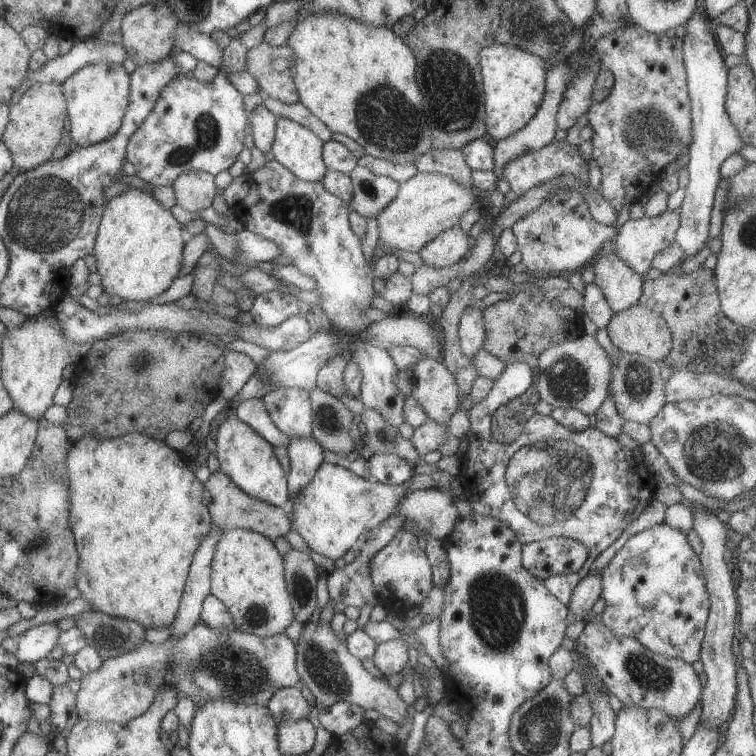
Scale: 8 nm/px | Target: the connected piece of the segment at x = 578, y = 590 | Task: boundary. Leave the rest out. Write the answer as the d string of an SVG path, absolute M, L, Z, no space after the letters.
M591 572L584 580L581 580L573 590L570 604L567 606L578 620L584 620L592 611L594 602L602 596L602 573Z

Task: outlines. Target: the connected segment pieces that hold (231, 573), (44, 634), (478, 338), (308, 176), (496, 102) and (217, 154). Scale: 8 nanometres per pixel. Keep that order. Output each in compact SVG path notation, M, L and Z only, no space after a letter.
M230 529L219 537L211 564L211 593L228 607L238 629L260 638L284 633L295 620L283 556L273 540L250 529Z
M46 622L30 628L16 639L18 642L16 658L19 662L30 664L40 662L48 657L54 646L58 644L60 633L57 622Z
M470 306L462 313L459 322L460 346L464 356L472 362L474 354L483 346L486 340L486 328L484 328L484 312L486 308L480 309Z
M277 117L272 152L296 178L318 182L326 174L322 141L310 128L289 118Z
M494 43L480 51L480 70L484 84L486 102L487 136L494 140L504 140L514 136L536 116L546 92L546 72L548 64L540 56L522 48Z
M224 69L209 83L198 82L181 73L164 86L150 116L130 138L126 147L126 161L134 164L138 177L154 186L172 186L177 176L190 171L206 171L216 176L228 170L240 158L240 152L247 148L243 141L249 117L242 98L243 94L228 80Z

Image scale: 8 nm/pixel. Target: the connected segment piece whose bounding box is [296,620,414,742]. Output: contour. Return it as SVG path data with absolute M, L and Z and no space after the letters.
M306 622L298 639L297 670L302 684L307 686L317 700L317 705L328 708L336 702L346 701L362 706L368 710L377 711L380 716L396 722L400 726L398 738L406 742L408 732L412 732L412 721L408 718L408 705L398 694L396 688L388 684L386 678L377 678L364 668L360 659L352 656L347 648L347 642L340 640L331 627L330 622L314 624Z

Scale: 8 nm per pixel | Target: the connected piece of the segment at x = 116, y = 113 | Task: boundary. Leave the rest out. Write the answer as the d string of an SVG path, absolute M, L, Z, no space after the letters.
M96 62L78 69L63 83L68 104L70 136L78 147L86 147L114 136L122 126L130 104L130 74L118 62Z

